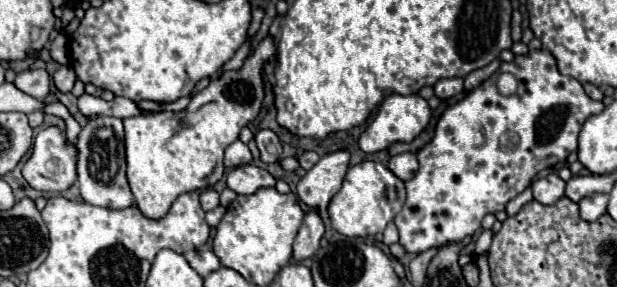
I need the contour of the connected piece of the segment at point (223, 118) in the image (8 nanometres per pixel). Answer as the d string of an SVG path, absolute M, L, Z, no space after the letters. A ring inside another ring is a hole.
M266 37L252 57L248 57L240 71L228 71L220 79L210 81L210 85L202 91L198 91L188 107L184 111L158 111L154 115L138 115L124 119L126 129L126 161L128 161L128 183L130 191L134 195L136 207L142 211L148 219L162 219L174 199L182 193L196 191L196 189L210 189L214 187L222 175L224 175L224 149L238 139L238 133L244 125L248 125L260 111L262 99L264 99L264 87L262 87L262 67L266 61L270 61L276 53L274 41Z

